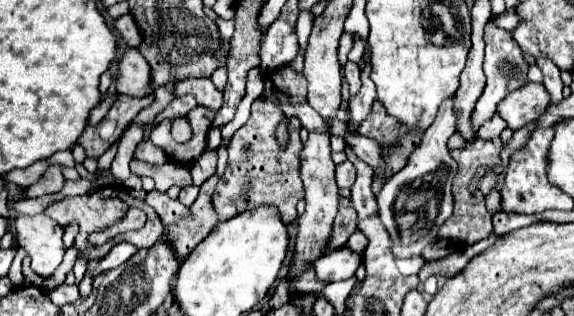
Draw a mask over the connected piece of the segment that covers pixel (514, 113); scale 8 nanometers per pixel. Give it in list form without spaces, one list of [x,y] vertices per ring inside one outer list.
[[[526,83],[516,93],[500,101],[500,115],[512,131],[536,121],[550,105],[550,95],[542,83]]]

